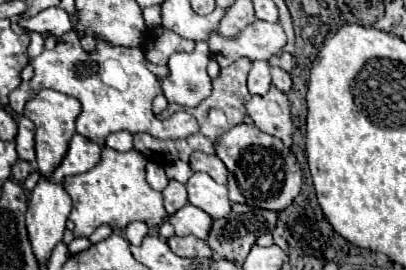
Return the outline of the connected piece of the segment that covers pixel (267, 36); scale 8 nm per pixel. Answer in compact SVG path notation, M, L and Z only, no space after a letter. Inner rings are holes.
M255 20L237 38L221 38L217 32L209 38L211 58L217 60L221 68L231 66L239 58L249 60L269 60L279 54L285 46L285 32L279 24Z

